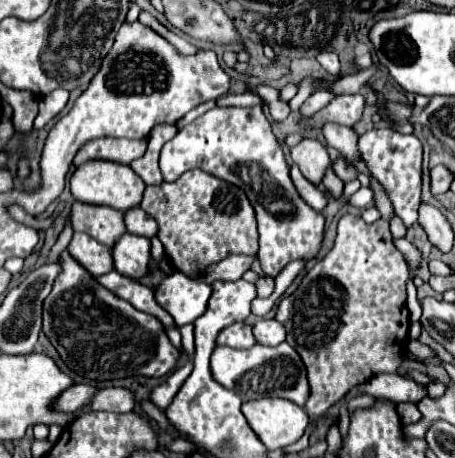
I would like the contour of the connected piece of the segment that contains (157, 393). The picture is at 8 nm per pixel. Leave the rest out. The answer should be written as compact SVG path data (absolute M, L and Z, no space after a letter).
M186 361L184 367L178 367L164 383L156 385L150 393L150 401L154 403L160 410L165 410L168 407L168 403L172 401L172 397L178 393L178 389L182 387L182 383L186 381L186 377L190 375L192 371L192 361Z

